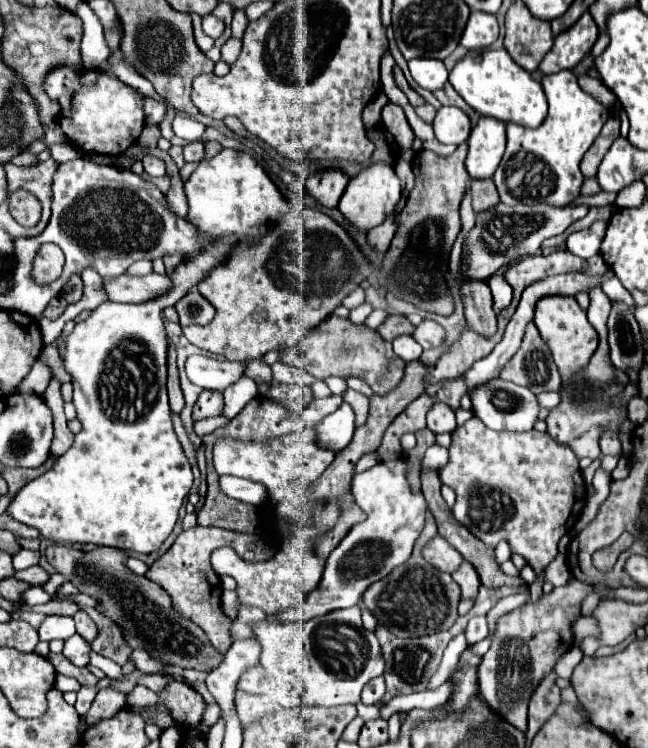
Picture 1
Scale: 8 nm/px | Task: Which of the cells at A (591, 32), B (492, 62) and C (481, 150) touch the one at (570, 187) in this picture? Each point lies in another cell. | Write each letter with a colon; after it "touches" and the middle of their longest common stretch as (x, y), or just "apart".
A: touches (558, 71)
B: touches (545, 116)
C: touches (503, 152)

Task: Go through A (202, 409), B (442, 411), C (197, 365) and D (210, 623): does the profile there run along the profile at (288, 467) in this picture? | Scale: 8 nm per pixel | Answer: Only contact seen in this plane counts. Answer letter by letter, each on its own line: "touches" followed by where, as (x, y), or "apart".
A: apart
B: apart
C: apart
D: touches (267, 558)

